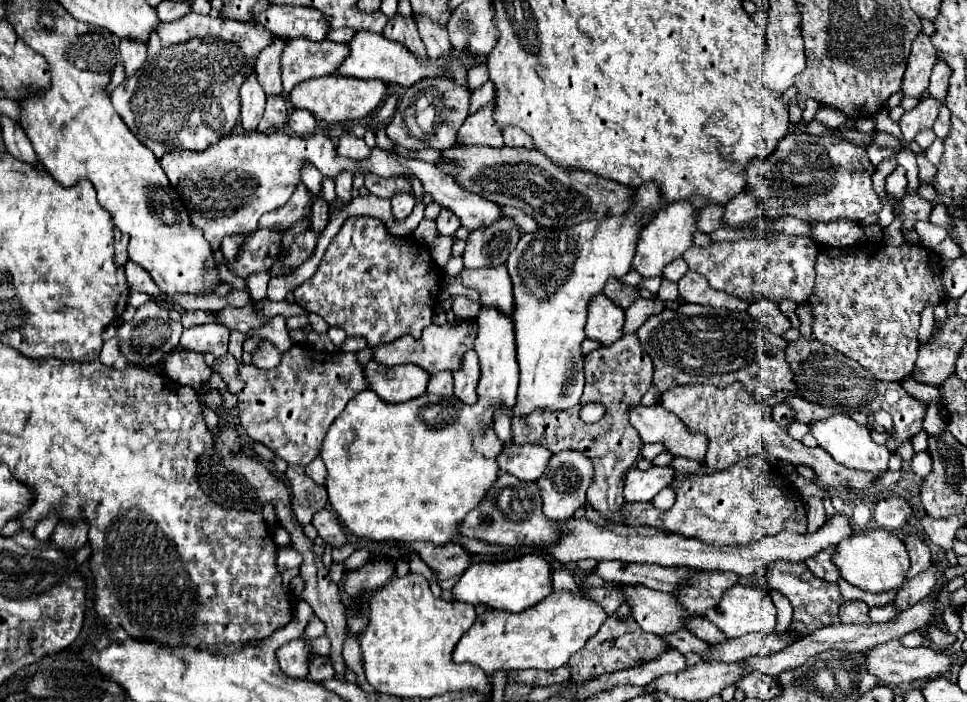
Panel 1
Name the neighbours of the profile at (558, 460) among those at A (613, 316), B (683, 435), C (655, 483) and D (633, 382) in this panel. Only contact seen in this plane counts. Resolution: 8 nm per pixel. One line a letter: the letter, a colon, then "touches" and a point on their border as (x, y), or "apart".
A: apart
B: apart
C: apart
D: touches (592, 466)

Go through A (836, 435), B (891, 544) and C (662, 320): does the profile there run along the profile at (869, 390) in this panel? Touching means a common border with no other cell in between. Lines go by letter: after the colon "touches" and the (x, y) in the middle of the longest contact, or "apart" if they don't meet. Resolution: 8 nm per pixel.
A: touches (888, 449)
B: apart
C: touches (790, 367)

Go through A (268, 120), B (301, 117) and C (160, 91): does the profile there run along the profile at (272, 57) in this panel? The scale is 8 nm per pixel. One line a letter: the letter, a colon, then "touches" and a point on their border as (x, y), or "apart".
A: touches (276, 95)
B: apart
C: touches (258, 54)

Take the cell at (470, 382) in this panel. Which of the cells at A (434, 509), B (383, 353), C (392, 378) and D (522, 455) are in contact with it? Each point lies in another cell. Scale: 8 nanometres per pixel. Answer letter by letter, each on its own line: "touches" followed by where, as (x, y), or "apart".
A: touches (477, 382)
B: touches (461, 358)
C: apart
D: apart

